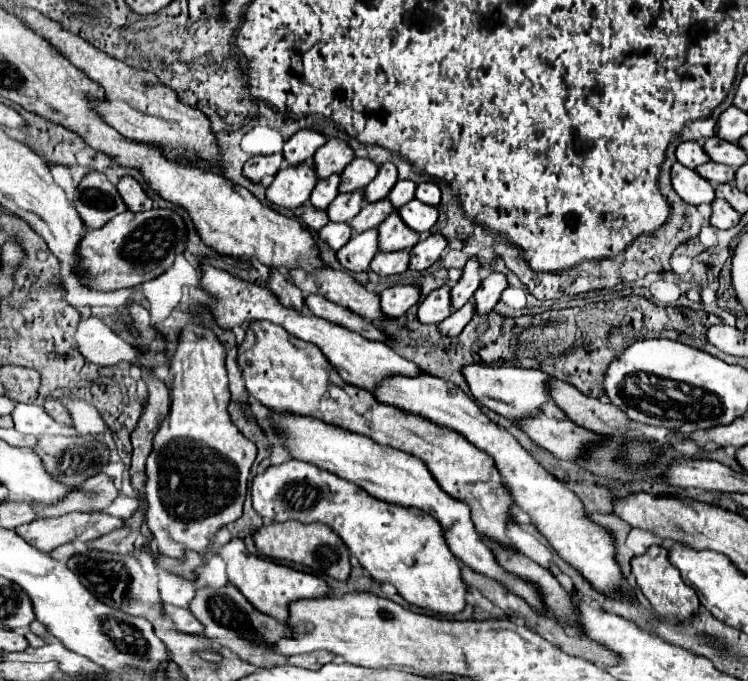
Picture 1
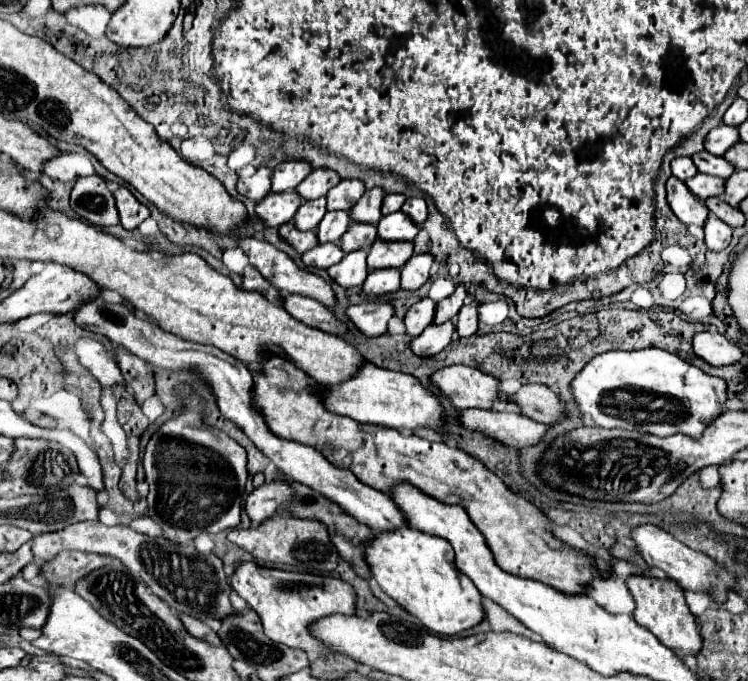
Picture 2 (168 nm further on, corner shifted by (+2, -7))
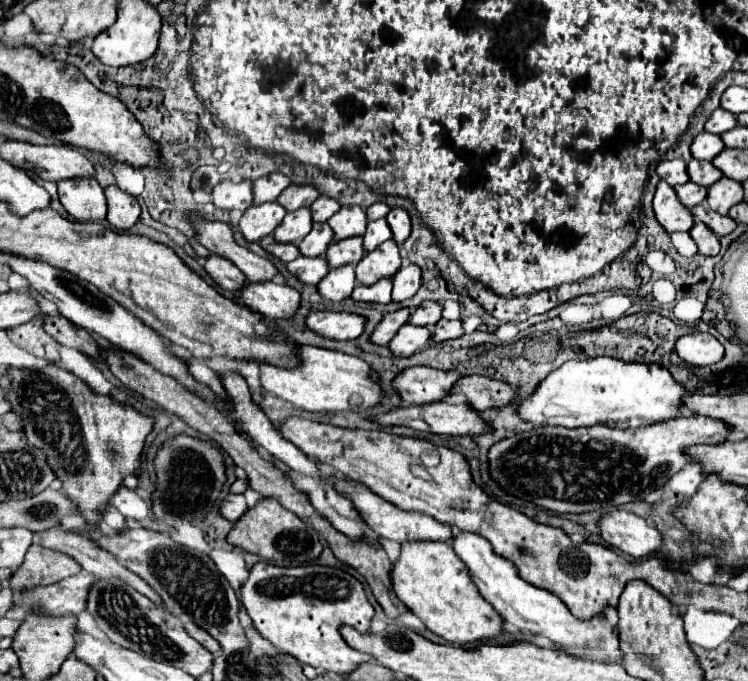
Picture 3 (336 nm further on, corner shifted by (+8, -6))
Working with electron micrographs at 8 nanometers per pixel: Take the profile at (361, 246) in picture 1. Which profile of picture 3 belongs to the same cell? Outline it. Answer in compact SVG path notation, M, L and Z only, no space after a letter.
M344 264L338 268L330 268L326 278L318 284L318 292L332 302L340 302L352 294L356 286L356 274L352 264Z

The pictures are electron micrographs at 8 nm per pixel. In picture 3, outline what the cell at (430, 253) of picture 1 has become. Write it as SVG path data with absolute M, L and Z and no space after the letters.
M408 264L402 266L396 276L394 276L394 290L392 290L392 300L394 302L402 302L406 298L412 298L416 294L416 290L422 284L422 270L418 264Z

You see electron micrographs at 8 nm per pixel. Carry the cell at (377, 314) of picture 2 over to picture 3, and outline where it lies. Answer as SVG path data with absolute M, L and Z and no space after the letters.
M310 312L306 320L308 328L332 338L332 340L354 340L366 328L366 318L352 312Z

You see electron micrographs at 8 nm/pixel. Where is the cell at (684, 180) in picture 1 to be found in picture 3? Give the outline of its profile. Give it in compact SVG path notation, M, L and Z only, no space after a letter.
M660 180L658 188L656 188L654 214L656 214L656 220L668 232L676 232L676 230L686 230L688 232L694 226L694 216L680 202L680 198L674 192L674 188L670 184L666 184L664 180Z

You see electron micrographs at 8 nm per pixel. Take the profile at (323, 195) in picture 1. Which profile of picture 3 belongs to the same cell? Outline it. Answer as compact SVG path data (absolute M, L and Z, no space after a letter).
M302 206L294 212L288 212L282 220L282 224L274 230L274 238L278 242L292 242L298 244L308 232L312 230L312 214L308 206Z

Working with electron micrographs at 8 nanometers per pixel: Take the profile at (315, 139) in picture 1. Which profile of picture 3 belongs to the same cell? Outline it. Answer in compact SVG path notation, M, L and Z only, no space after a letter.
M272 172L268 176L260 176L254 180L254 204L270 202L280 196L284 188L290 186L290 178L282 172Z

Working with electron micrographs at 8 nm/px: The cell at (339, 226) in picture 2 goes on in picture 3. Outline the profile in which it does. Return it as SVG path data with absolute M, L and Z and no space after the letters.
M324 222L324 224L314 224L312 226L312 232L300 242L300 254L304 256L324 256L326 254L326 248L328 244L332 242L334 238L334 232L332 228Z

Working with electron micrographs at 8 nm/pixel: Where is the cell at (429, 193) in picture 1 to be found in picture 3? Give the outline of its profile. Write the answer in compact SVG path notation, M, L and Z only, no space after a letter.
M392 208L386 216L386 222L390 224L390 230L392 230L392 238L402 244L408 236L410 236L410 214L402 208Z

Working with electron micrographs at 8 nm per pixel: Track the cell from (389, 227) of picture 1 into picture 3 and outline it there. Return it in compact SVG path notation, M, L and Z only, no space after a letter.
M386 240L356 264L356 280L360 284L374 284L378 278L392 278L400 268L400 252L394 240Z

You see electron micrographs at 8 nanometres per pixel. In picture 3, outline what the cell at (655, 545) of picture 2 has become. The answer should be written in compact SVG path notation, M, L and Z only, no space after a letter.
M612 510L600 520L600 536L622 550L624 554L630 554L634 560L648 558L662 546L662 536L656 530L656 526L632 512L624 510Z

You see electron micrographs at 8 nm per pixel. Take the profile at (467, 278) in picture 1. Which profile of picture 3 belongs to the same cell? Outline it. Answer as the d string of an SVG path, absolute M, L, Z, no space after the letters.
M428 300L428 302L424 302L424 304L420 304L412 310L410 324L414 324L414 326L434 326L442 318L442 310L444 310L442 304Z

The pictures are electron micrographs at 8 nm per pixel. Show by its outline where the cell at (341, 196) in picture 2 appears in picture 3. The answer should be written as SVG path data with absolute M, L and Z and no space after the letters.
M318 196L318 200L310 206L312 210L312 220L314 222L326 222L332 214L336 214L336 210L340 208L338 200L330 198L330 196Z

